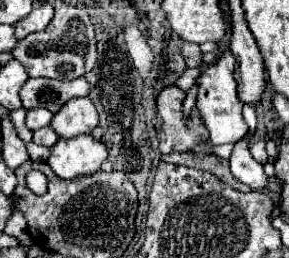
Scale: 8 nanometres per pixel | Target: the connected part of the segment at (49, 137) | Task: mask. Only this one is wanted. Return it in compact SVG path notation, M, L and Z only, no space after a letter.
M41 128L41 130L35 130L33 132L33 142L35 144L53 148L57 144L57 140L59 140L59 136L53 132L53 128Z

